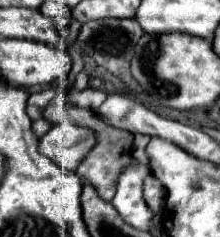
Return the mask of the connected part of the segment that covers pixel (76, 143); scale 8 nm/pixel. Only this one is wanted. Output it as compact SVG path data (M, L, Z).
M65 121L39 139L39 151L63 169L75 171L85 157L85 151L93 147L93 139L97 139L97 135L93 135L89 127Z

